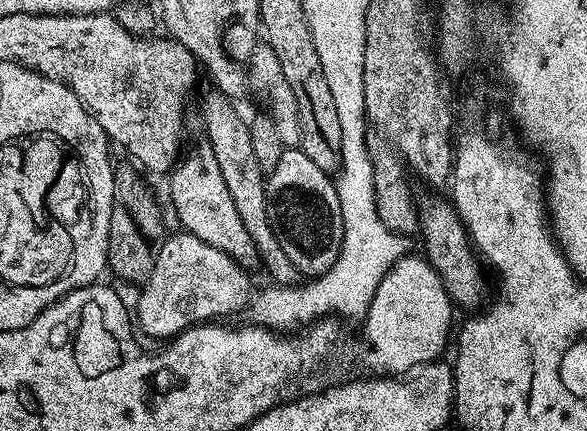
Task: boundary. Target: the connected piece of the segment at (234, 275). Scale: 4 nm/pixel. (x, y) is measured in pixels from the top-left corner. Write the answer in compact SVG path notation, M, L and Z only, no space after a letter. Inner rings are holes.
M189 233L182 235L167 234L162 242L160 253L154 262L152 273L141 284L142 292L138 295L138 315L136 311L136 323L139 328L154 327L158 335L170 337L175 334L176 329L185 329L195 325L205 324L213 315L228 315L232 311L238 311L247 306L252 297L250 291L250 279L247 268L241 267L239 263L228 253L200 241L200 237Z

